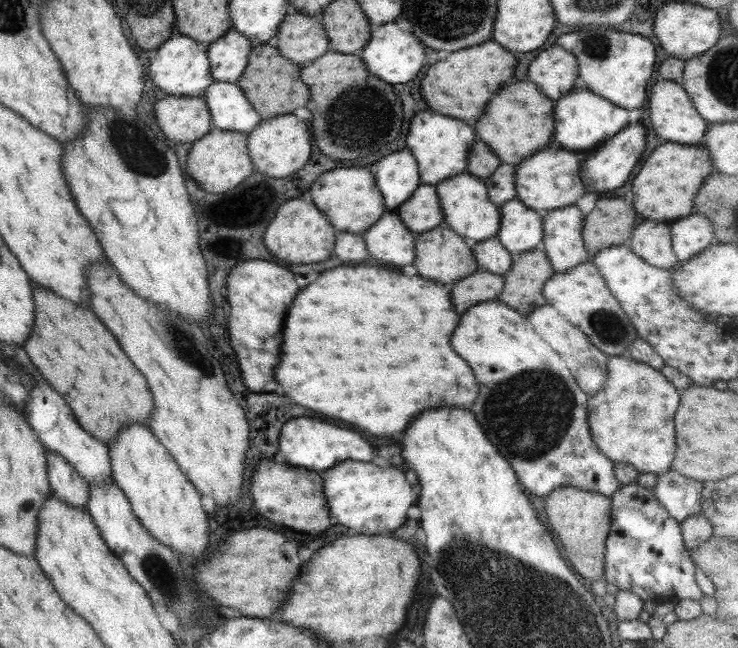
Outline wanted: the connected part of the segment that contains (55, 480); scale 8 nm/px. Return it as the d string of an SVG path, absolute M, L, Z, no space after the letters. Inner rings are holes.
M46 450L45 456L48 485L54 497L86 510L89 487L82 476L63 457L50 450Z

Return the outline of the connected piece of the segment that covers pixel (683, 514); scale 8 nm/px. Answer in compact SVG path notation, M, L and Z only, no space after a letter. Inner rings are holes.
M669 469L658 475L652 491L669 516L680 523L700 512L702 483Z

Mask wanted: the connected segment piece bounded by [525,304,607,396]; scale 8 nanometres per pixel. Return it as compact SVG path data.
M543 304L534 308L525 316L529 320L529 324L533 326L533 330L541 336L543 342L547 342L549 348L553 352L557 352L557 356L565 362L565 366L569 368L569 372L573 374L577 386L587 394L593 396L597 390L601 390L601 386L605 386L605 356L598 348L595 348L585 334L581 334L575 325L569 324L565 317L562 317L551 305Z

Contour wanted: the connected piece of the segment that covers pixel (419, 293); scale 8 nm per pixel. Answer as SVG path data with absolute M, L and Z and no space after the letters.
M337 266L331 270L323 270L311 284L307 284L303 290L299 290L293 298L293 304L289 306L289 312L285 314L287 320L283 324L283 342L281 342L281 358L275 370L275 382L283 388L285 396L295 402L297 406L321 412L323 416L337 418L341 422L349 422L357 428L367 430L373 436L389 436L397 430L403 430L409 420L427 408L437 408L437 406L459 406L459 408L469 408L469 404L477 396L477 386L473 380L473 374L469 366L451 350L449 346L449 336L453 328L457 326L457 314L451 310L449 302L449 292L435 282L423 280L419 276L403 276L397 272L381 270L381 268L367 268L367 266Z

